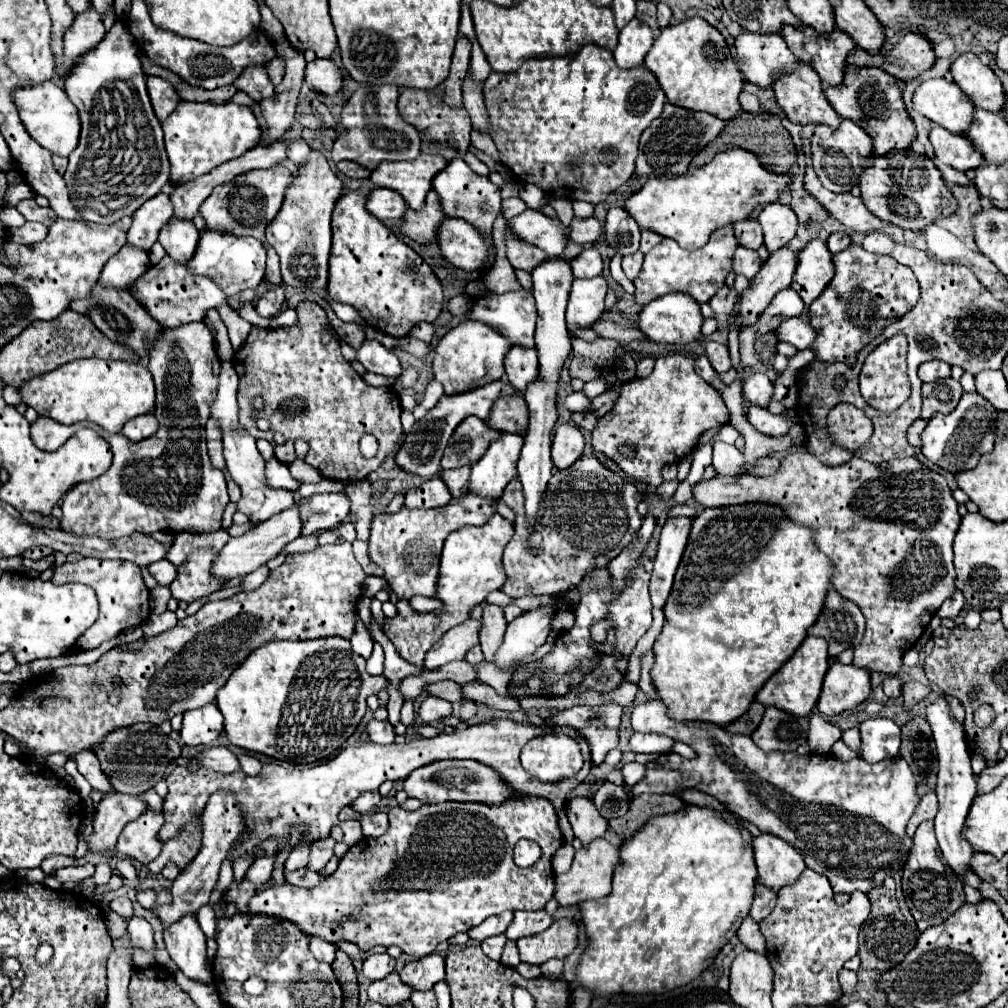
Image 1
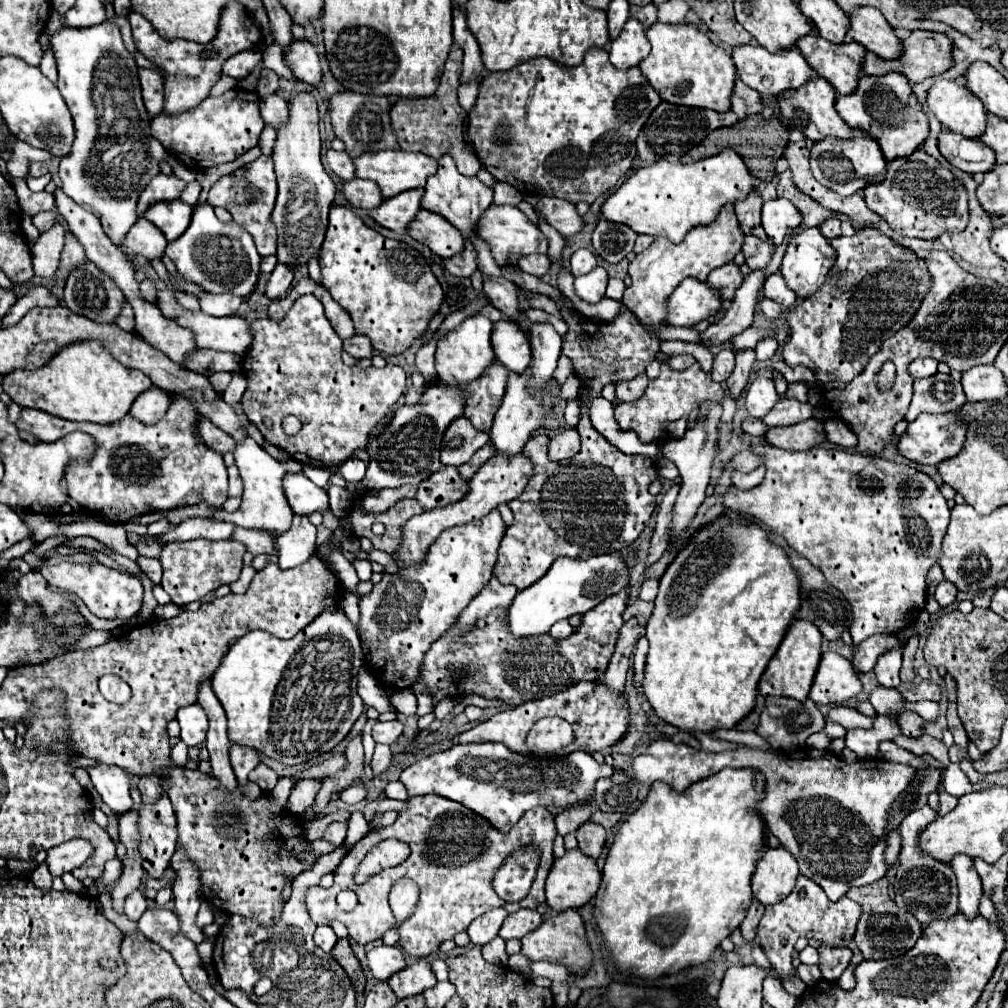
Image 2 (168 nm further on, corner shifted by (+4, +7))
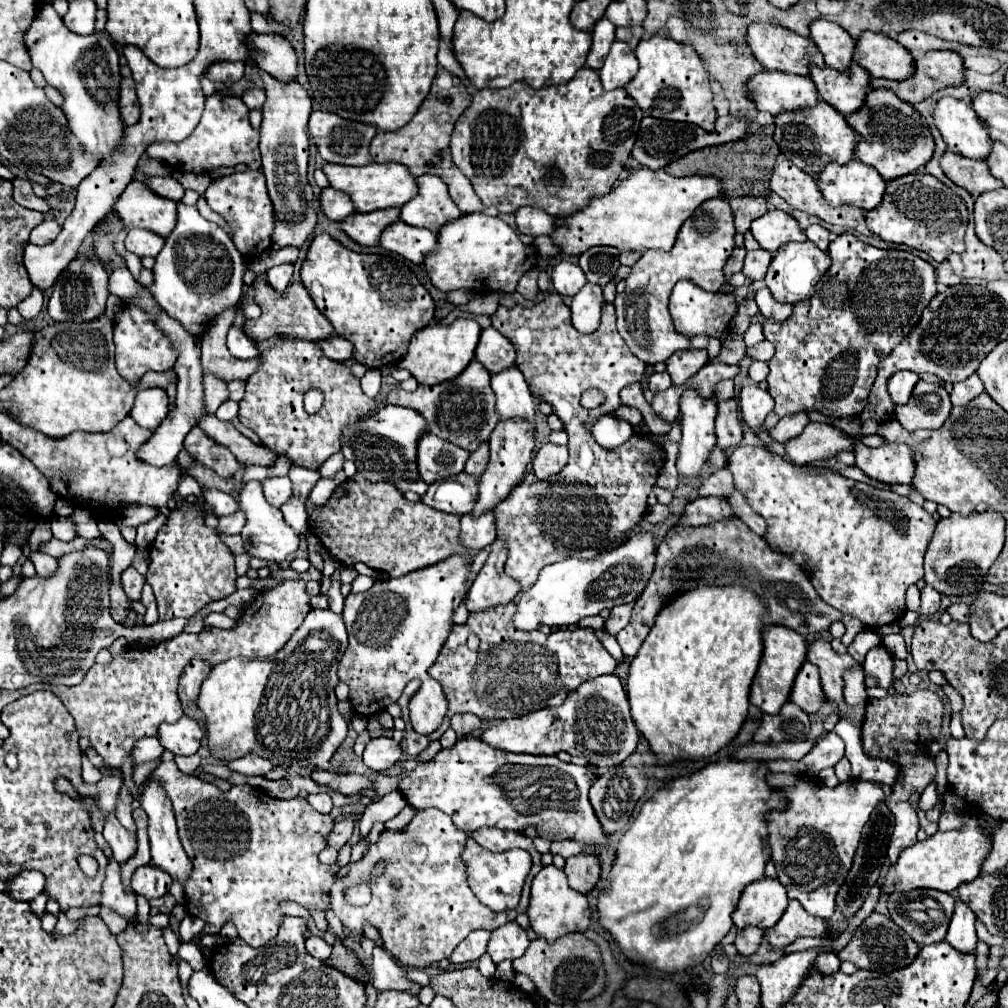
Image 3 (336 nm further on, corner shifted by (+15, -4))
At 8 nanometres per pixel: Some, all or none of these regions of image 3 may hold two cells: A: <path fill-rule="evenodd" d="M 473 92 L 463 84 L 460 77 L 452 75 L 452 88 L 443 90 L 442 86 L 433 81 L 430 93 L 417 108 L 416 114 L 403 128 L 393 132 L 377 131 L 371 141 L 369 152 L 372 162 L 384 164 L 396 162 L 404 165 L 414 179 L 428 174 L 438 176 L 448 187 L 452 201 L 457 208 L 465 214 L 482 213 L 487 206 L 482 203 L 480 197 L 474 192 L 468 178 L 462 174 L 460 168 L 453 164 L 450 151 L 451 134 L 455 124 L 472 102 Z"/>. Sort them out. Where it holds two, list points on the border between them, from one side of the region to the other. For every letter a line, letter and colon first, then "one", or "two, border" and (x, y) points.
A: one

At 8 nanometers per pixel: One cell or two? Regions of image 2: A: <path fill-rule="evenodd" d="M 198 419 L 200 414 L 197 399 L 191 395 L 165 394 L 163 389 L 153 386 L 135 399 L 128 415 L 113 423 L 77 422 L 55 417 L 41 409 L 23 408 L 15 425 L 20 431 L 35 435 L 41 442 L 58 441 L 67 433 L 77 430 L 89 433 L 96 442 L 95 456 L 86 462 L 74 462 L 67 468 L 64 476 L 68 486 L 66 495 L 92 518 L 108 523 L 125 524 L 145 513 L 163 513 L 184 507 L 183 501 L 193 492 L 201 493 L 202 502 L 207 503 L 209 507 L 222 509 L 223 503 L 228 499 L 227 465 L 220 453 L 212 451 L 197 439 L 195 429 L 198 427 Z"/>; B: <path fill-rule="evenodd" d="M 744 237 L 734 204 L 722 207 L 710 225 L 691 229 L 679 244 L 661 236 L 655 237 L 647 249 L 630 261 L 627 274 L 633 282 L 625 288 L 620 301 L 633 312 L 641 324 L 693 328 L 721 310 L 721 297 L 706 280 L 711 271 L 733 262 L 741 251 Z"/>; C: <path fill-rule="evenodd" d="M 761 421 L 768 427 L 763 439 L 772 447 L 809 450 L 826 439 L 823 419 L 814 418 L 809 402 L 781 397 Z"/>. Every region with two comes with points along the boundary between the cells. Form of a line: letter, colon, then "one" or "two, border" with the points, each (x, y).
A: two, border (166, 394), (168, 398), (167, 410), (163, 416), (152, 424), (145, 424), (128, 414)
B: two, border (705, 282), (693, 277), (685, 278), (665, 300), (664, 323)
C: two, border (813, 417), (811, 416), (786, 426), (768, 427)

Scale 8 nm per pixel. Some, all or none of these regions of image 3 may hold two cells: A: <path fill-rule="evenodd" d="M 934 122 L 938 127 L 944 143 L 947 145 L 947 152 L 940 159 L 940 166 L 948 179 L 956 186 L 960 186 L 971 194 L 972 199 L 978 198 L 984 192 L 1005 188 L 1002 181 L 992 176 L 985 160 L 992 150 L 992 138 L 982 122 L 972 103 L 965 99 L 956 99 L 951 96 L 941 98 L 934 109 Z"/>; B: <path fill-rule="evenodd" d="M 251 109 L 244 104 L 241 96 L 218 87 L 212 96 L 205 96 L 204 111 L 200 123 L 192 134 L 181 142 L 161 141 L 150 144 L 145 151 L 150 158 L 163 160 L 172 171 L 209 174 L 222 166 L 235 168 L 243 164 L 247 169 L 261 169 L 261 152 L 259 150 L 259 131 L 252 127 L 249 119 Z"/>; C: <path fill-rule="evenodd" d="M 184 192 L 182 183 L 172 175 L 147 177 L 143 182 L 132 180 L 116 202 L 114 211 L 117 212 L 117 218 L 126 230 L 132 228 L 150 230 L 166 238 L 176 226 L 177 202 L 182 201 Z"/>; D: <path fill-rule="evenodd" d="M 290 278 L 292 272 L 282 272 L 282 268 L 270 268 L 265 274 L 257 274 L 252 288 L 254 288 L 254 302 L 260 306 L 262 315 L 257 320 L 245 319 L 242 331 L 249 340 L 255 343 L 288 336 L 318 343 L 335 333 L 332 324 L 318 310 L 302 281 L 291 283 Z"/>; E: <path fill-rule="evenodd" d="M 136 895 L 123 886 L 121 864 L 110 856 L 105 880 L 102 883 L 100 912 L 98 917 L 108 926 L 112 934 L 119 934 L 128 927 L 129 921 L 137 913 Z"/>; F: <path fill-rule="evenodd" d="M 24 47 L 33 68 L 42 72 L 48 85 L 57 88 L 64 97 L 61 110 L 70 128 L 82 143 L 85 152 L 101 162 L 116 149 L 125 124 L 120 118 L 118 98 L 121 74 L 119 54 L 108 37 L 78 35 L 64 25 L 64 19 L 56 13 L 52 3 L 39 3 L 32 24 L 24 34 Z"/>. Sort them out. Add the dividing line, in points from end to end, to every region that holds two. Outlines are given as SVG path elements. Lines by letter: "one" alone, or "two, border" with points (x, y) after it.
A: two, border (947, 151), (953, 151), (972, 159), (984, 160)
B: one
C: two, border (145, 181), (153, 191), (168, 197), (176, 203)
D: two, border (265, 274), (267, 281), (280, 292), (290, 282)
E: two, border (100, 905), (111, 907), (128, 921)
F: one

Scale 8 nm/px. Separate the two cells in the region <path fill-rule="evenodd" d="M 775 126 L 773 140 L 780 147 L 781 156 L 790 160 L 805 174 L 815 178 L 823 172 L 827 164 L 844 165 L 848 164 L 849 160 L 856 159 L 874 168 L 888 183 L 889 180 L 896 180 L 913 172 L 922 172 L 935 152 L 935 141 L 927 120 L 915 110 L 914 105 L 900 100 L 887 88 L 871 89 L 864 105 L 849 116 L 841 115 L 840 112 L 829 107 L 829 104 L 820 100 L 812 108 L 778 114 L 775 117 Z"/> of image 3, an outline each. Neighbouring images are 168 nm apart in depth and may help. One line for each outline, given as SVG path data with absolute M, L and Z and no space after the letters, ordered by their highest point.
M887 88L871 89L864 105L846 116L846 121L861 136L855 159L878 171L886 183L913 172L922 172L935 152L935 141L927 120L914 105L900 100Z
M821 100L812 108L778 114L775 117L775 126L773 140L780 147L781 156L815 178L827 164L844 165L855 159L856 148L861 140L861 136L848 124L846 117Z

